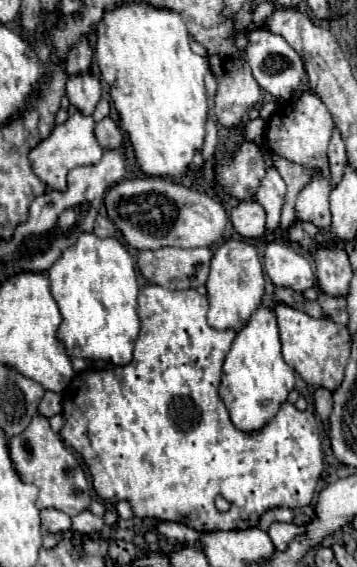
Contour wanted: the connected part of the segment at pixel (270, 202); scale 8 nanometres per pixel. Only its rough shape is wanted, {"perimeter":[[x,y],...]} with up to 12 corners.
{"perimeter":[[270,168],[254,196],[266,210],[266,228],[280,226],[286,184]]}

